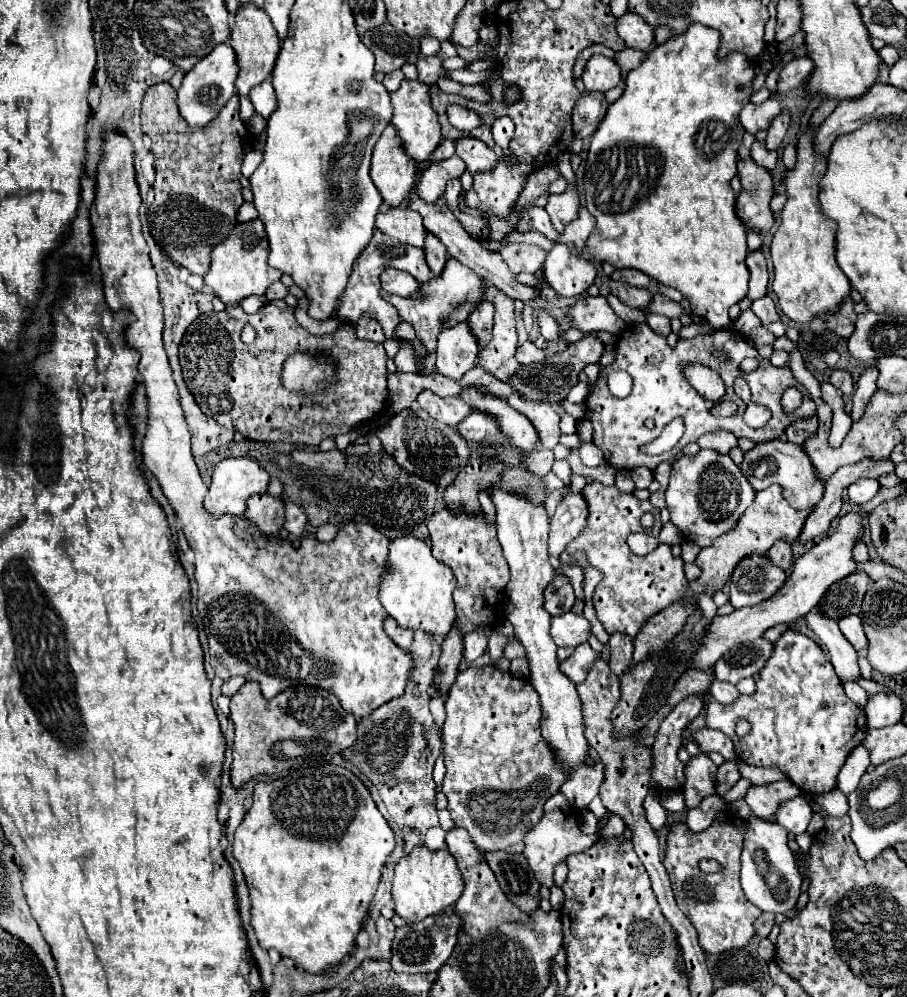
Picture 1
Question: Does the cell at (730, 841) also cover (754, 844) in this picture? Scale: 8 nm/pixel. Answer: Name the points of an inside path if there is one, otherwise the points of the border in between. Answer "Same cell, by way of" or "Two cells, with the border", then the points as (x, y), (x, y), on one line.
Two cells, with the border (747, 821), (748, 829), (745, 835), (741, 855), (741, 885), (744, 894), (746, 895), (746, 898), (755, 907), (758, 907), (763, 913)

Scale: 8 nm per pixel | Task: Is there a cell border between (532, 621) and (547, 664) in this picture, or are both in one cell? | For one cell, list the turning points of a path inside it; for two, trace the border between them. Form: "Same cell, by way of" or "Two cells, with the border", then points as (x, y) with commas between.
Same cell, by way of (543, 643)

